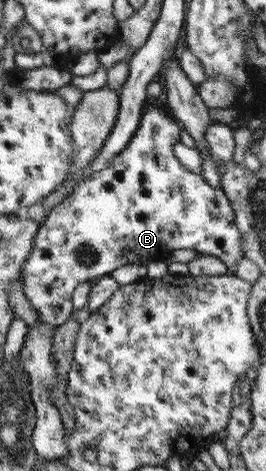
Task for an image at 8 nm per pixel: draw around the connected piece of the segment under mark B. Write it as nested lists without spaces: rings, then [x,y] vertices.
[[[157,108],[145,111],[135,135],[127,147],[113,157],[111,166],[81,181],[61,204],[48,211],[22,278],[25,293],[40,319],[58,329],[77,312],[74,304],[77,288],[93,278],[111,275],[120,266],[155,260],[169,261],[176,250],[183,249],[220,258],[227,268],[243,259],[244,240],[241,239],[236,214],[225,190],[213,188],[203,175],[190,171],[175,155],[173,146],[177,142],[180,142],[180,125],[176,120]]]

